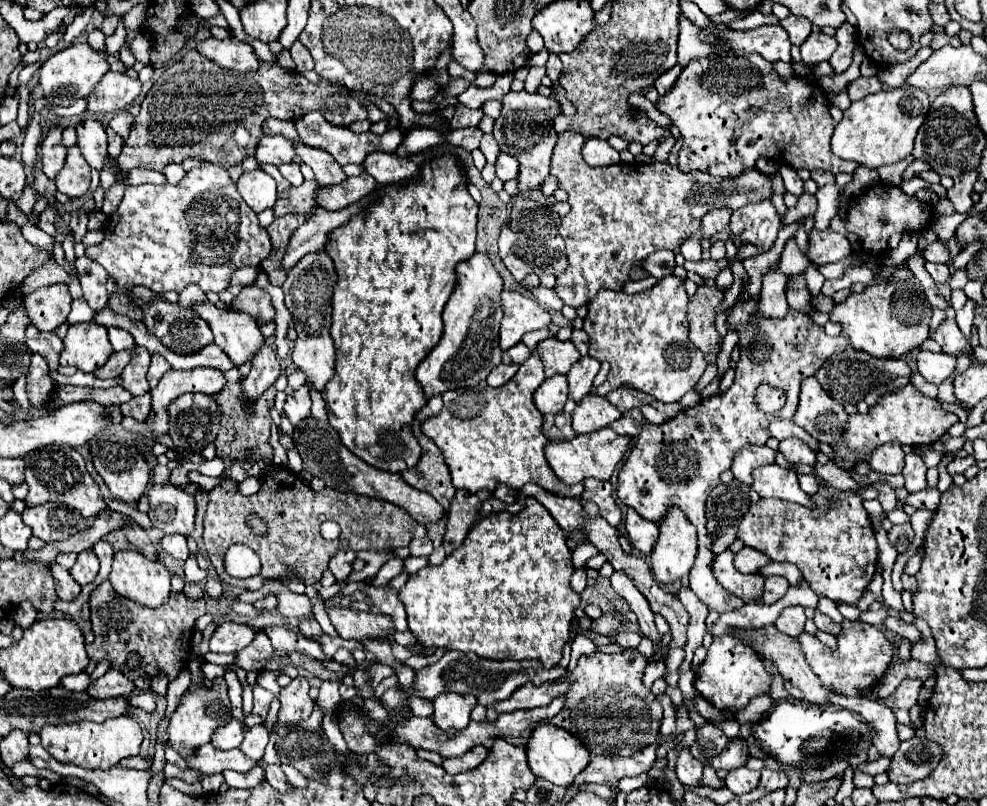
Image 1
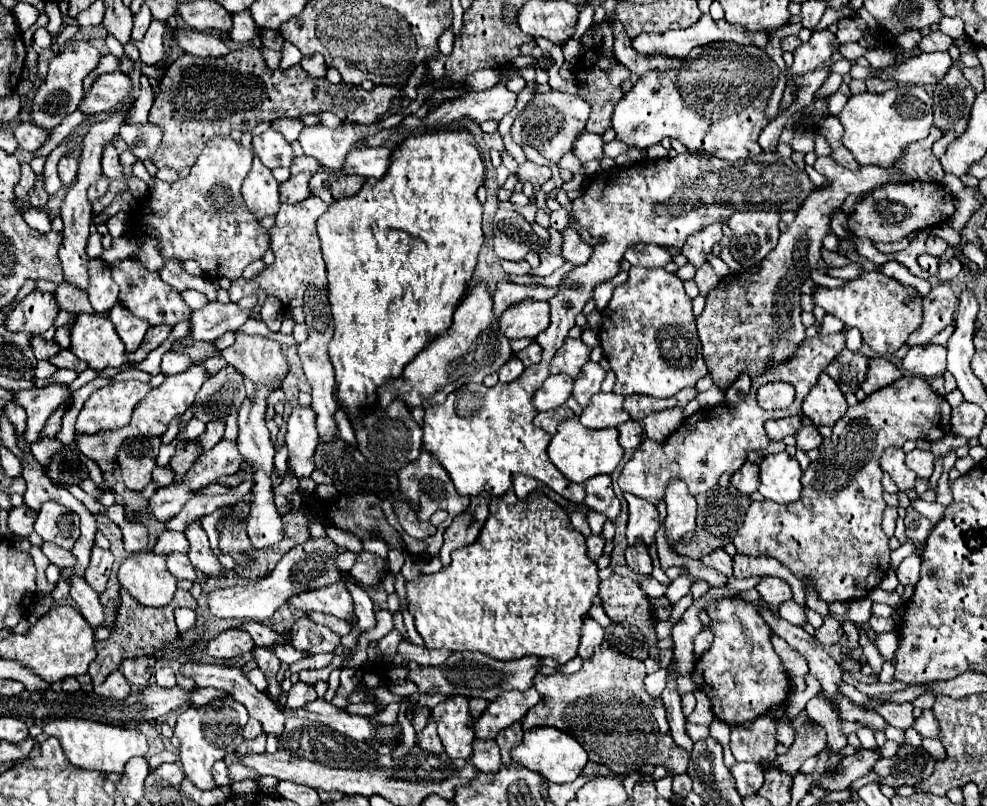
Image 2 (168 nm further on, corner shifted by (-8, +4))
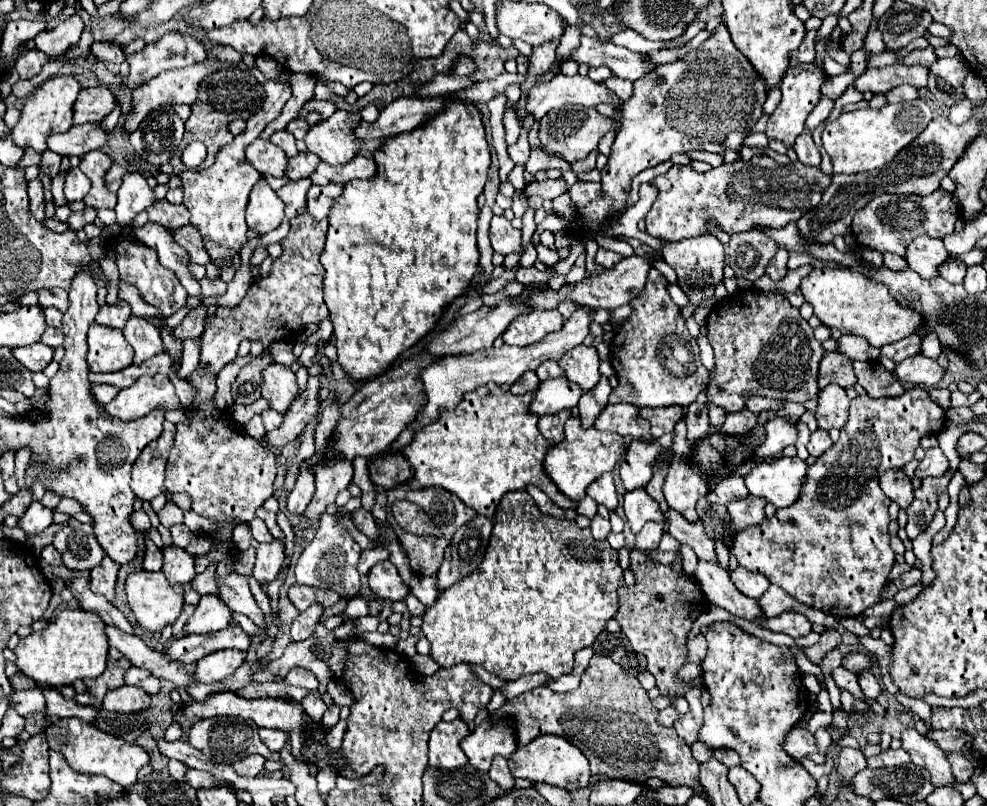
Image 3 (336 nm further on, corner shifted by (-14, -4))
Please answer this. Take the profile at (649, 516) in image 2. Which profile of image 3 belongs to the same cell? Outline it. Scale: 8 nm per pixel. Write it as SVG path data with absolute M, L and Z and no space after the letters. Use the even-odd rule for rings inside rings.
M642 488L634 490L634 492L626 492L622 506L624 506L628 524L634 534L638 534L646 522L662 522L664 520L664 514L662 514L658 502L654 502Z

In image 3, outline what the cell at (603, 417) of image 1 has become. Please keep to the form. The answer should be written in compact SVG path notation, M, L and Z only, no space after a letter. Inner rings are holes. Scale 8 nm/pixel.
M608 404L598 414L594 428L602 432L616 432L624 438L630 436L630 440L650 436L650 424L638 416L638 408L634 408L634 404Z

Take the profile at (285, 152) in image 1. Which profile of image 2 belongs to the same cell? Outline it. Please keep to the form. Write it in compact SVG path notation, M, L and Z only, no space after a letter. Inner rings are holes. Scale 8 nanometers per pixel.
M272 128L266 130L264 134L252 138L252 152L270 170L278 168L278 166L290 168L292 158L294 158L294 152L292 152L290 144Z

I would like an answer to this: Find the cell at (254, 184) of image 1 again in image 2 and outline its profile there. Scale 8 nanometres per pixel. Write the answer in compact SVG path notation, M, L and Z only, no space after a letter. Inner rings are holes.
M254 158L252 170L248 172L244 184L242 184L242 198L250 210L252 216L258 220L266 216L274 216L280 208L280 192L278 192L278 182L272 176L260 160Z

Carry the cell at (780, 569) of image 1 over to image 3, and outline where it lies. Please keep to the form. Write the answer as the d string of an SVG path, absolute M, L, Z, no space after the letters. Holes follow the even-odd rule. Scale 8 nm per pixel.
M672 704L658 714L658 722L664 724L664 726L672 726L676 722L676 718L678 718L678 712L676 712L676 708Z

